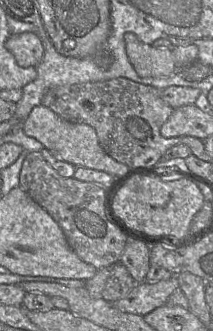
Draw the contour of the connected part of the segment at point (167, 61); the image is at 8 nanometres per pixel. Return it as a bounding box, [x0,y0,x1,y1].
[124,32,177,77]

